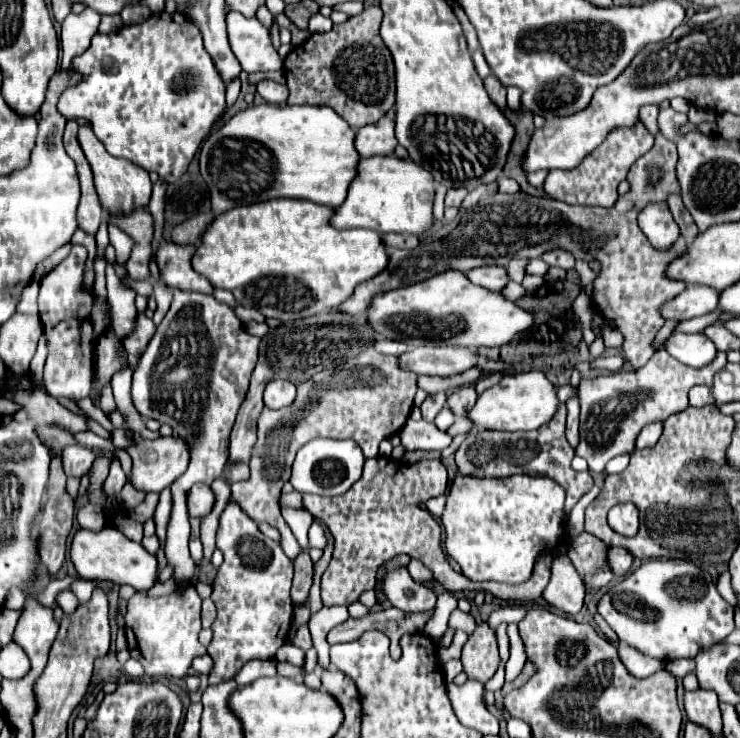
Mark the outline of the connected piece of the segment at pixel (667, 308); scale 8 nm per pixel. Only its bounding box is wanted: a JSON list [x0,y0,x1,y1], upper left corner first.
[661,286,719,320]

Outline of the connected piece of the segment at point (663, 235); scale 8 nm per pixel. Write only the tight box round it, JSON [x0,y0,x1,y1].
[639,202,681,250]

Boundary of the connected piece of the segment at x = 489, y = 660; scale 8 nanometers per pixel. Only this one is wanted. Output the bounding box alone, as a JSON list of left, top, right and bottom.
[461,622,499,682]

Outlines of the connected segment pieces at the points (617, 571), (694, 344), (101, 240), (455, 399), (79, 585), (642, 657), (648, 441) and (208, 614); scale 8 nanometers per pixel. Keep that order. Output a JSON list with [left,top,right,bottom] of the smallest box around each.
[[607,546,633,578],[661,332,717,368],[95,220,109,256],[447,386,475,416],[71,580,93,604],[617,642,663,678],[637,422,663,448],[203,600,215,628]]

